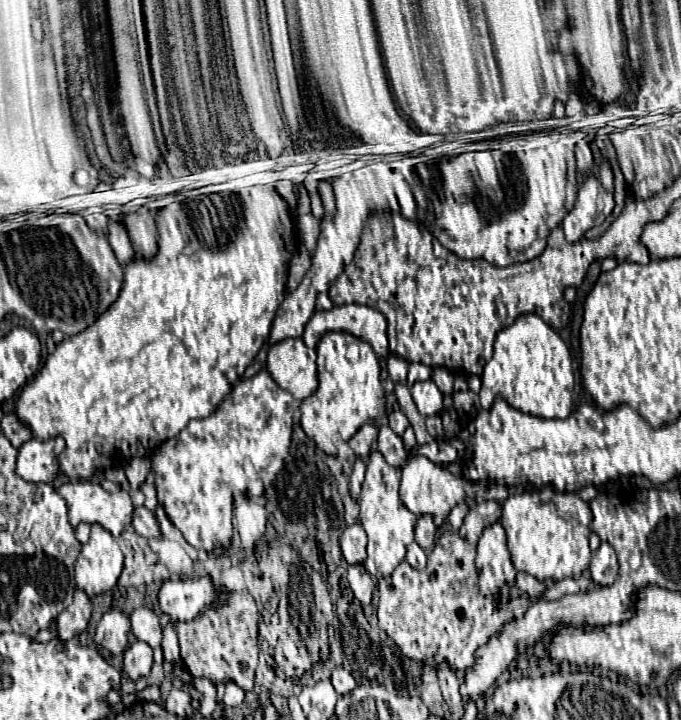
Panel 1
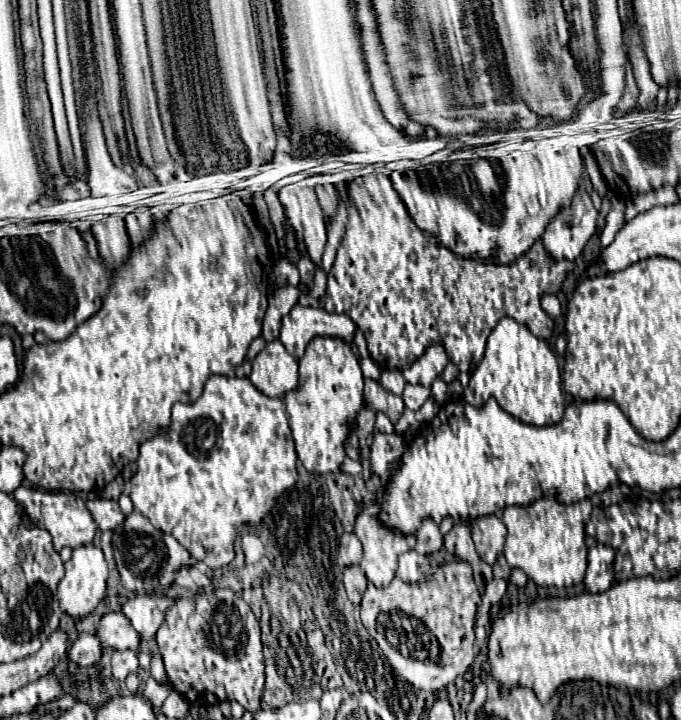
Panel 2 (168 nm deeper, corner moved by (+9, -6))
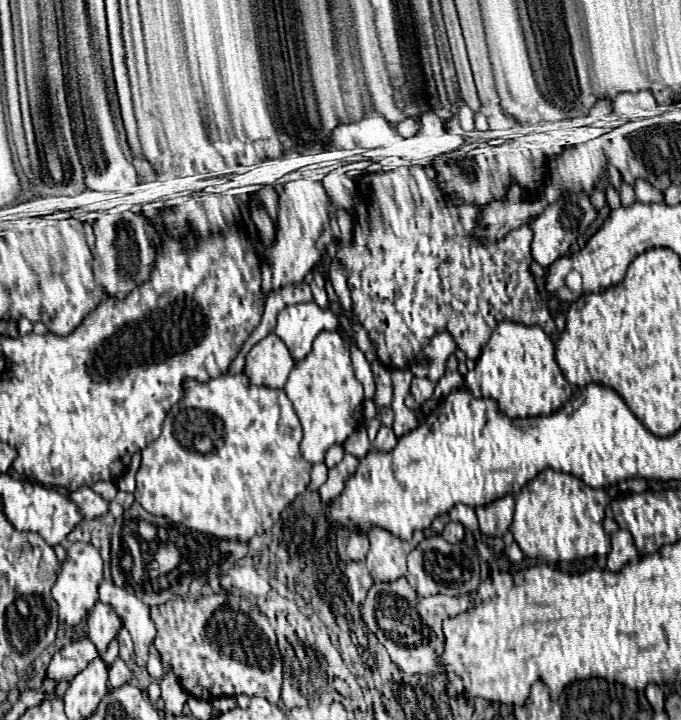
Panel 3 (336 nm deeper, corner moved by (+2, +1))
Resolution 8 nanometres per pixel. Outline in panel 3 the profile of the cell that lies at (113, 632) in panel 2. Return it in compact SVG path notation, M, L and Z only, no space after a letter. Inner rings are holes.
M97 601L87 617L87 637L101 655L107 651L107 645L113 641L119 629L121 629L121 619L117 617L117 613L109 605Z

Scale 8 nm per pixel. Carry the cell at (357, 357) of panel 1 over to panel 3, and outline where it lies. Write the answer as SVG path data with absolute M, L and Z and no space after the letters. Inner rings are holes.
M337 331L317 335L313 351L293 367L285 393L303 425L301 455L309 463L323 461L325 451L335 443L343 443L363 421L363 387L351 367L349 343Z

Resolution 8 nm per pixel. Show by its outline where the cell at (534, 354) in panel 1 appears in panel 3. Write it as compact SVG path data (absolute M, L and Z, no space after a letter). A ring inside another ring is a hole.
M499 323L489 343L476 360L475 369L465 376L465 384L475 398L491 397L511 419L549 415L571 397L571 385L555 361L555 345L539 327L519 323Z

